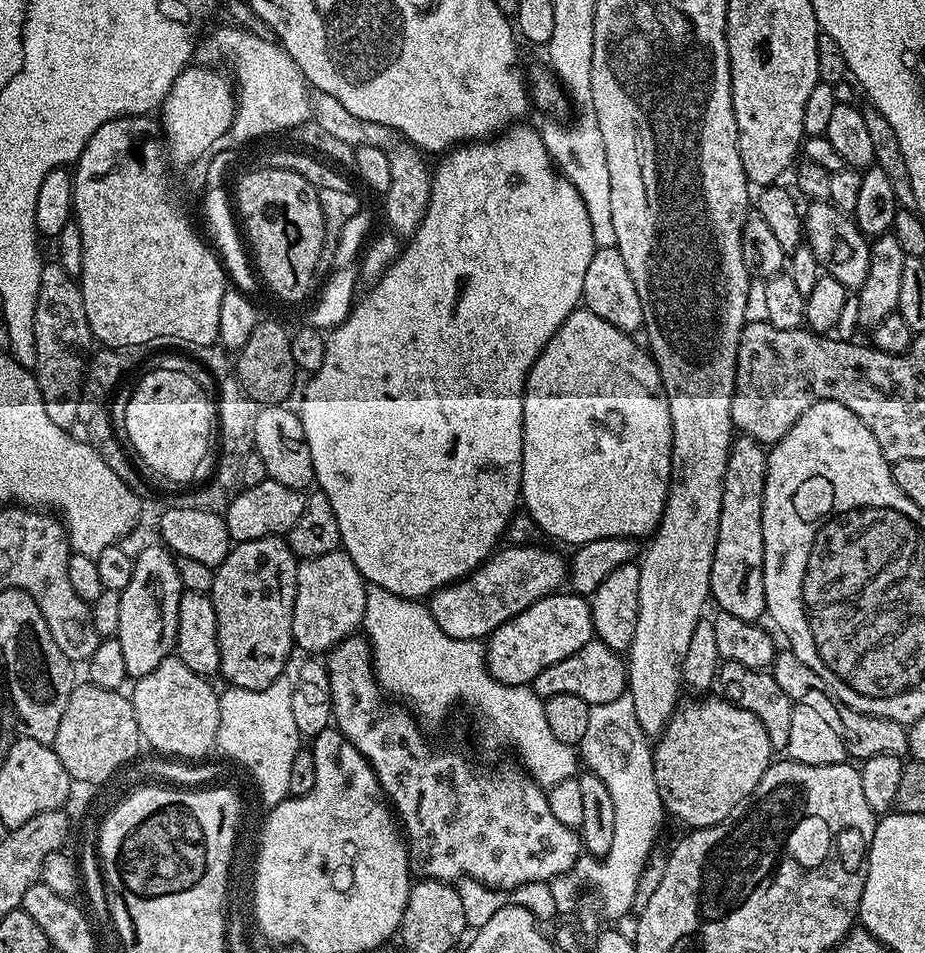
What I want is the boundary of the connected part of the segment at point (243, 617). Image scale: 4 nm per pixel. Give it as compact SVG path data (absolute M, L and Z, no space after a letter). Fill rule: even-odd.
M283 535L267 536L261 540L242 540L232 549L212 573L211 598L214 618L218 618L219 675L228 679L233 688L262 690L280 676L285 675L288 655L294 652L292 623L296 597L296 566L298 557L288 549Z

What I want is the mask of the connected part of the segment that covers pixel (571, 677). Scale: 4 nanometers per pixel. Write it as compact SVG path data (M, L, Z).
M593 638L586 642L586 646L582 646L582 650L570 654L570 658L562 658L562 662L546 666L546 670L542 670L542 674L532 680L530 687L542 698L554 694L578 694L578 698L591 705L610 703L625 695L628 687L628 665L621 653Z

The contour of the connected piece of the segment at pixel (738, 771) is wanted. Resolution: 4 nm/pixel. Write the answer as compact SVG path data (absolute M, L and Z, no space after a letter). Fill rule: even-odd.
M716 696L709 700L685 699L673 712L652 748L654 778L664 811L671 819L673 816L689 824L687 827L692 830L725 823L737 811L735 808L751 797L762 774L766 774L768 765L774 760L774 750L770 746L766 726L762 726L762 722L758 722L750 710L742 710L736 704Z

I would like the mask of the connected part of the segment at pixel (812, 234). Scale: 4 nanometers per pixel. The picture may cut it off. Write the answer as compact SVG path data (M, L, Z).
M817 200L803 209L804 240L806 247L814 254L821 269L833 276L849 290L859 290L866 282L868 263L870 262L870 240L863 236L860 227L849 213L835 208L831 202Z

